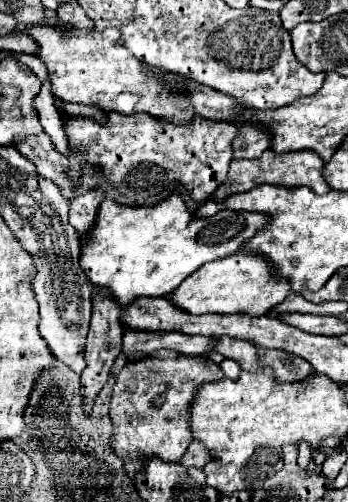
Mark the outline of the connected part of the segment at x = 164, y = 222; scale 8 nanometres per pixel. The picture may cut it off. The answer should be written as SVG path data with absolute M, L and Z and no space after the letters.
M171 194L161 204L139 208L103 200L93 230L81 236L79 264L93 286L107 288L119 308L127 308L141 296L161 298L171 294L203 264L237 252L263 224L267 224L263 214L231 210L197 220L179 194Z

